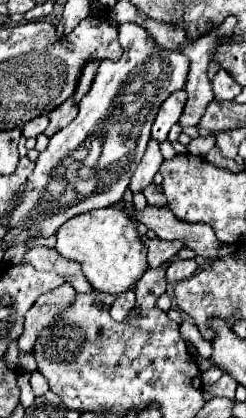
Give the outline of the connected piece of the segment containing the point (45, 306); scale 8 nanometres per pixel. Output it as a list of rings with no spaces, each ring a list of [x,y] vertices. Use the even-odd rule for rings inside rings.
[[[61,284],[59,288],[43,294],[25,314],[25,328],[19,338],[19,350],[29,352],[43,328],[53,324],[55,316],[69,310],[71,302],[75,300],[77,292],[71,284]]]

